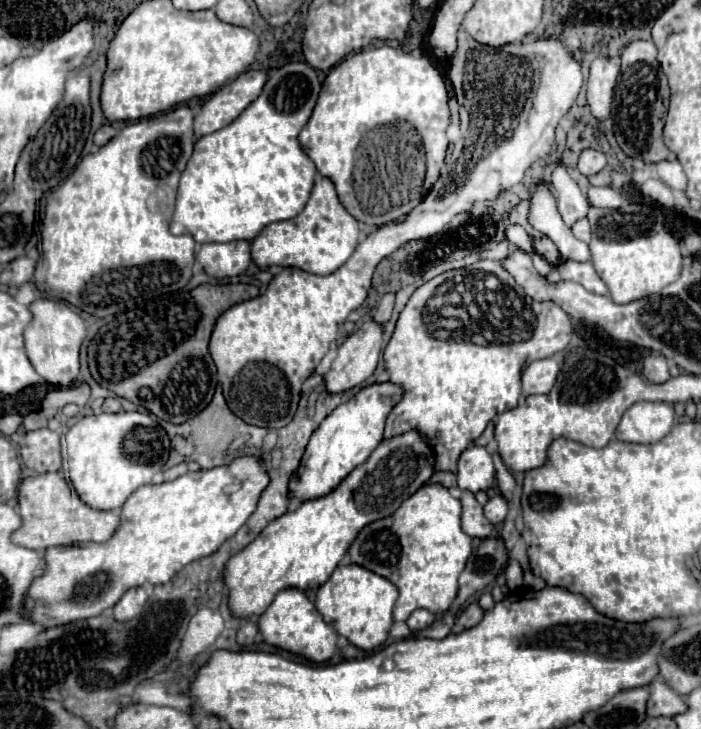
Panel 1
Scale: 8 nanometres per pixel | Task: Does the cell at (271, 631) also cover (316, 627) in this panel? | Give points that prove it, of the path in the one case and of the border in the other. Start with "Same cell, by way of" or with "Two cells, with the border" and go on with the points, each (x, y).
Same cell, by way of (272, 638), (303, 642), (318, 632)

